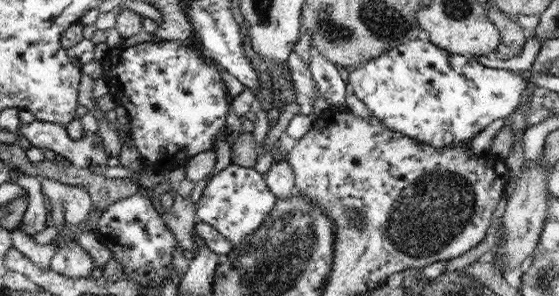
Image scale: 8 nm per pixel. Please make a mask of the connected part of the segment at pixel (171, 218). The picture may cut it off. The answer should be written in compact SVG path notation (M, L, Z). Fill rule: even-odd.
M176 195L171 211L161 214L165 225L173 231L177 243L184 250L196 254L197 245L193 240L193 231L197 222L196 206L190 197Z

